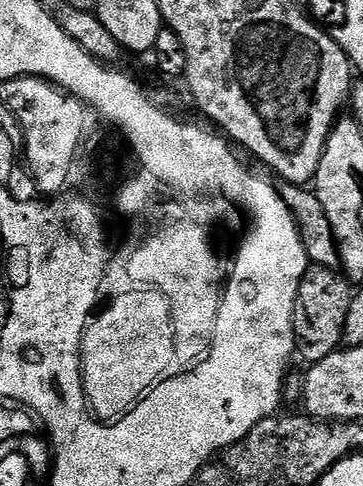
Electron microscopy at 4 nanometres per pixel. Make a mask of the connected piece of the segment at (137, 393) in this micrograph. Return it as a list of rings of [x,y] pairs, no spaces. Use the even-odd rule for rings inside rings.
[[[130,289],[127,294],[120,295],[102,315],[99,313],[82,335],[82,388],[91,411],[102,420],[123,418],[167,377],[169,370],[166,369],[176,362],[172,312],[168,300],[158,289]]]

